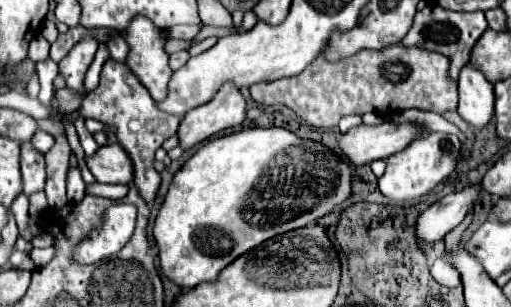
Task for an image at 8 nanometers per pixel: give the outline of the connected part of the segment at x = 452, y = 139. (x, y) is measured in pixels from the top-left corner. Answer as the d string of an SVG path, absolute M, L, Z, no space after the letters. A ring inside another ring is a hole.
M429 132L425 134L425 138L417 138L417 142L411 142L405 150L387 158L387 170L379 178L379 190L397 204L423 198L439 182L449 178L449 174L455 170L455 160L459 158L459 152L461 152L461 142L455 134Z

